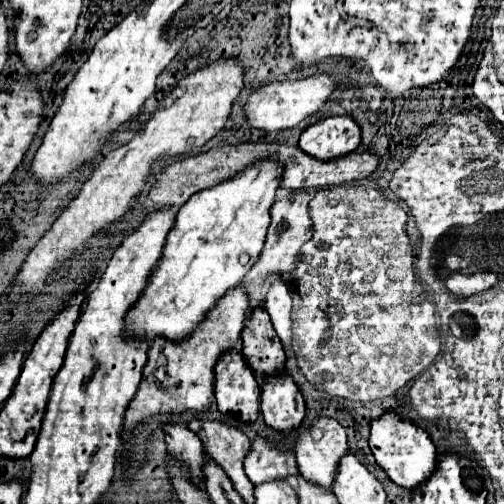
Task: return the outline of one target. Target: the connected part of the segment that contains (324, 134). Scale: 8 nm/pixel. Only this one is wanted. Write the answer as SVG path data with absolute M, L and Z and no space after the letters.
M335 115L307 127L299 147L321 161L331 161L353 153L361 143L361 129L349 115Z

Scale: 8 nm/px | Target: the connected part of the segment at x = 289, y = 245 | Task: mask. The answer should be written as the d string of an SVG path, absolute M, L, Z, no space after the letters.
M295 191L295 193L285 195L283 199L275 201L275 205L271 207L271 225L269 225L263 253L261 253L259 261L251 267L251 271L239 283L249 293L249 311L253 311L257 305L261 305L265 301L265 293L275 279L281 279L281 281L291 279L291 271L299 259L301 245L313 237L309 201L311 201L311 195L307 191Z

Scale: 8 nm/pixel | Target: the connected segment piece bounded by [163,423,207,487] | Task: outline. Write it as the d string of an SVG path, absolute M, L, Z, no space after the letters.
M169 423L163 427L169 453L179 461L187 461L193 481L203 487L203 461L207 459L201 439L185 423Z

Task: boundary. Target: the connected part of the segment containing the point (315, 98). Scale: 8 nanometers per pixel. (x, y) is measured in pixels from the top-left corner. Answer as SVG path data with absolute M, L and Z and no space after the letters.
M313 75L309 79L297 79L297 81L273 81L267 85L261 85L257 91L253 91L245 105L243 115L247 123L261 131L281 131L295 127L305 117L313 115L317 109L321 109L327 101L327 97L333 93L333 81L329 75Z

